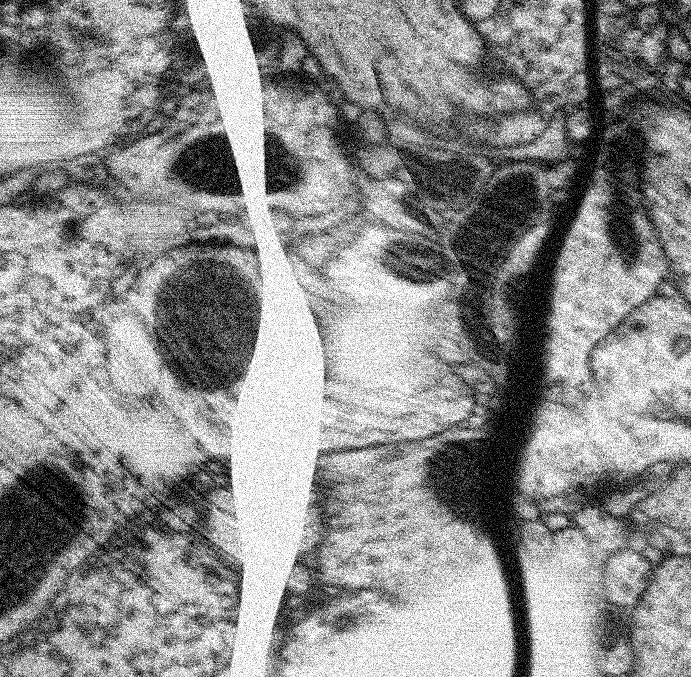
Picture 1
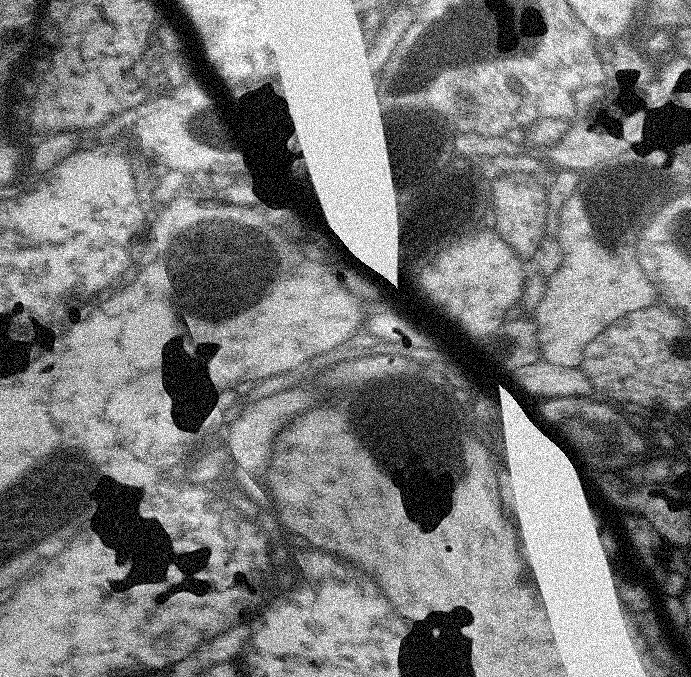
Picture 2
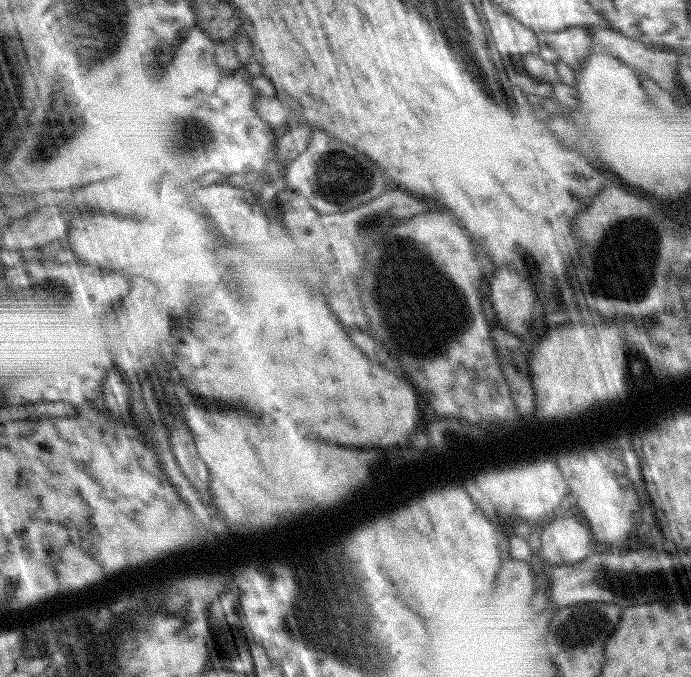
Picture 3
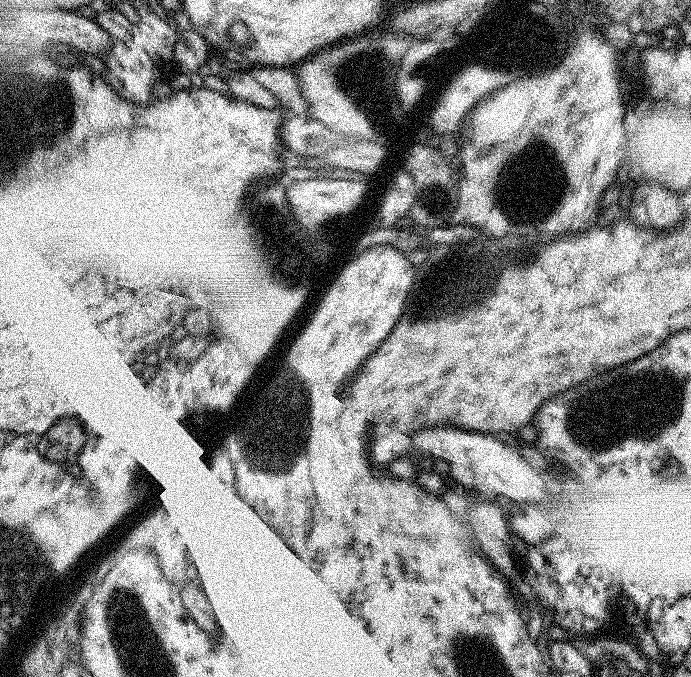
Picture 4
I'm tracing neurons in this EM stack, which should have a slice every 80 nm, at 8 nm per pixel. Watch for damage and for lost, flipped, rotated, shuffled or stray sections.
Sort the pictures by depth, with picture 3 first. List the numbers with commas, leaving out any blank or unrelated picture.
3, 4, 1, 2

